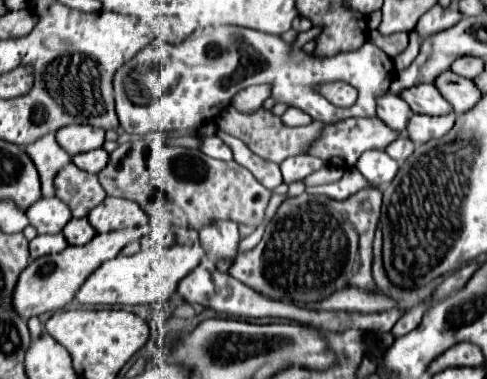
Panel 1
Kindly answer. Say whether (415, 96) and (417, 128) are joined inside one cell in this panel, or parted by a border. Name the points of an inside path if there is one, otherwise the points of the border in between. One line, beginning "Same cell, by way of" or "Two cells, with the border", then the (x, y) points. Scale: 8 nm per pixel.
Two cells, with the border (413, 114), (431, 116), (446, 116), (450, 113), (455, 114)

